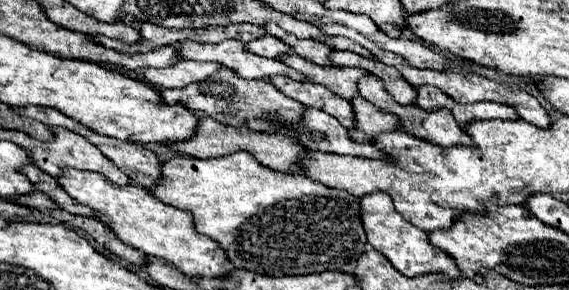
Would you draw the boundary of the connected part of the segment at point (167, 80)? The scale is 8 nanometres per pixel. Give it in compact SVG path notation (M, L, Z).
M179 61L167 69L143 69L143 77L157 87L185 87L195 81L209 79L223 65L219 63L199 63L199 61Z

